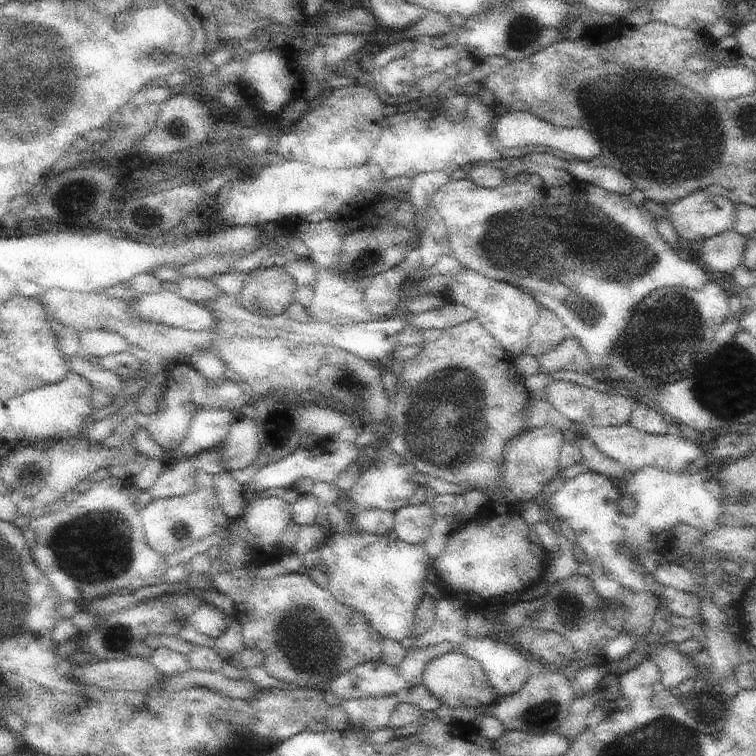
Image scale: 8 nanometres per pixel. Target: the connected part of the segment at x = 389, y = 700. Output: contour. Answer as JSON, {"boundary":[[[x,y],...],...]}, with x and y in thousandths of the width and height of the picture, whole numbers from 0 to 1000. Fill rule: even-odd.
{"boundary":[[[524,919],[503,923],[454,925],[455,927],[448,933],[459,939],[468,963],[472,960],[488,968],[487,978],[492,968],[515,960],[520,937],[526,931]]]}

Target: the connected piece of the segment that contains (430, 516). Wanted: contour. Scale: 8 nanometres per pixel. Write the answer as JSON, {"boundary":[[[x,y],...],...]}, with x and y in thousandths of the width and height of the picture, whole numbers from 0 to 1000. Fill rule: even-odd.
{"boundary":[[[566,663],[525,675],[520,702],[529,716],[558,720],[566,717],[574,692],[574,675]]]}

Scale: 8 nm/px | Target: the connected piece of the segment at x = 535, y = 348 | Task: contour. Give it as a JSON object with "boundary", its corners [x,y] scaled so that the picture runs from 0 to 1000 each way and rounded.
{"boundary":[[[716,406],[709,429],[704,433],[701,452],[692,468],[702,468],[712,474],[724,466],[731,464],[751,442],[746,427],[724,407]]]}

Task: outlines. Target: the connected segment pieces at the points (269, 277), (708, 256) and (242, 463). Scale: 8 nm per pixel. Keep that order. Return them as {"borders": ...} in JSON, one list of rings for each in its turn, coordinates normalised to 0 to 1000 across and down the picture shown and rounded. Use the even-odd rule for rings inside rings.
{"borders":[[[[373,352],[344,353],[329,362],[315,397],[327,411],[345,419],[378,414],[390,399],[393,373]]],[[[972,302],[934,316],[926,331],[933,354],[956,373],[966,369],[971,357],[983,349],[988,316]]],[[[313,552],[294,595],[292,615],[298,623],[323,622],[325,616],[339,614],[345,587],[337,556]]]]}

